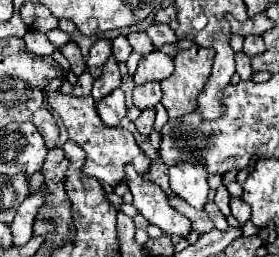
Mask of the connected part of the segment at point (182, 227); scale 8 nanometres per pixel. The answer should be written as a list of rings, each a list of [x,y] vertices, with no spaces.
[[[137,176],[135,180],[127,180],[127,184],[135,198],[133,206],[151,224],[159,226],[169,236],[187,236],[191,232],[191,222],[169,206],[165,192],[155,182]]]

